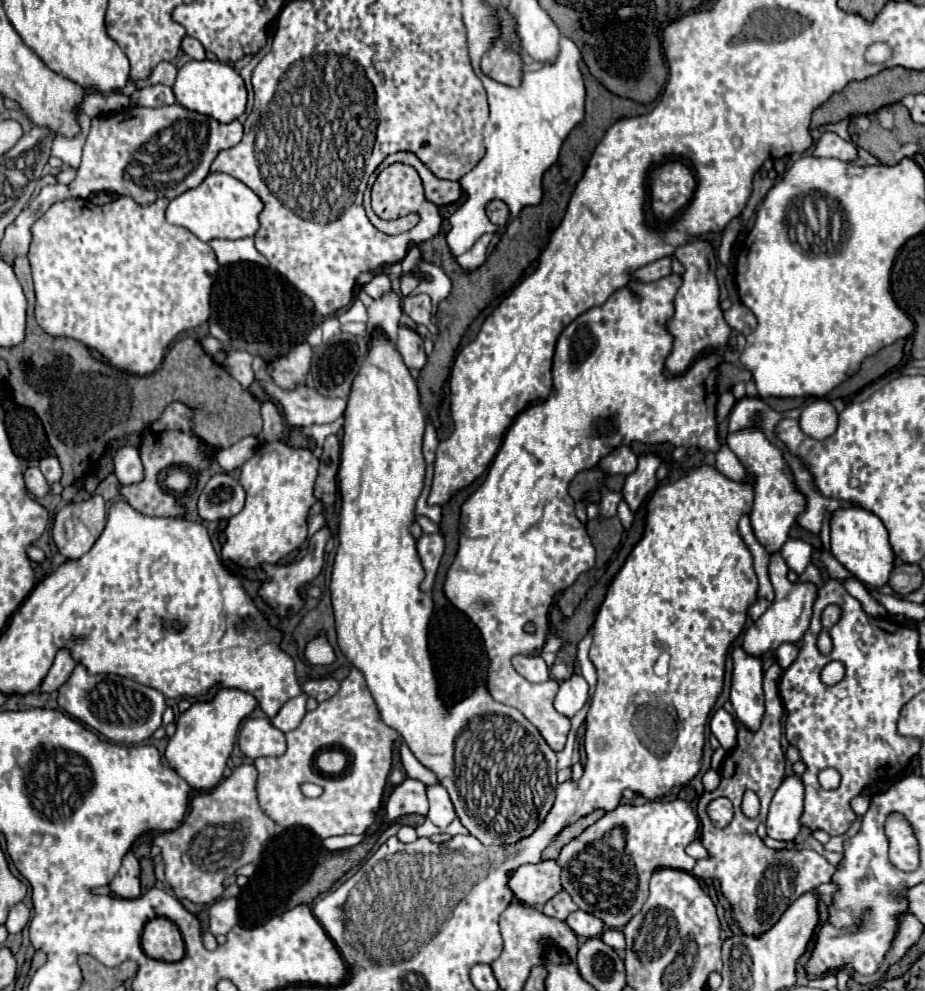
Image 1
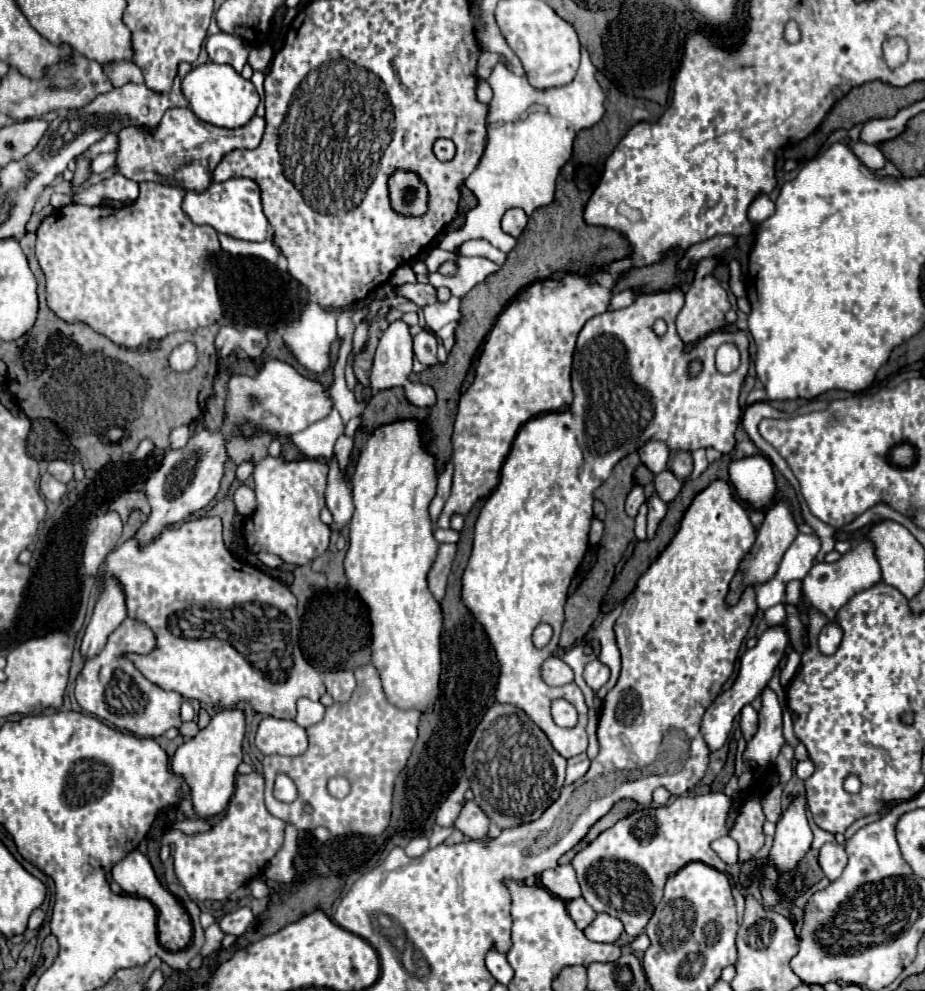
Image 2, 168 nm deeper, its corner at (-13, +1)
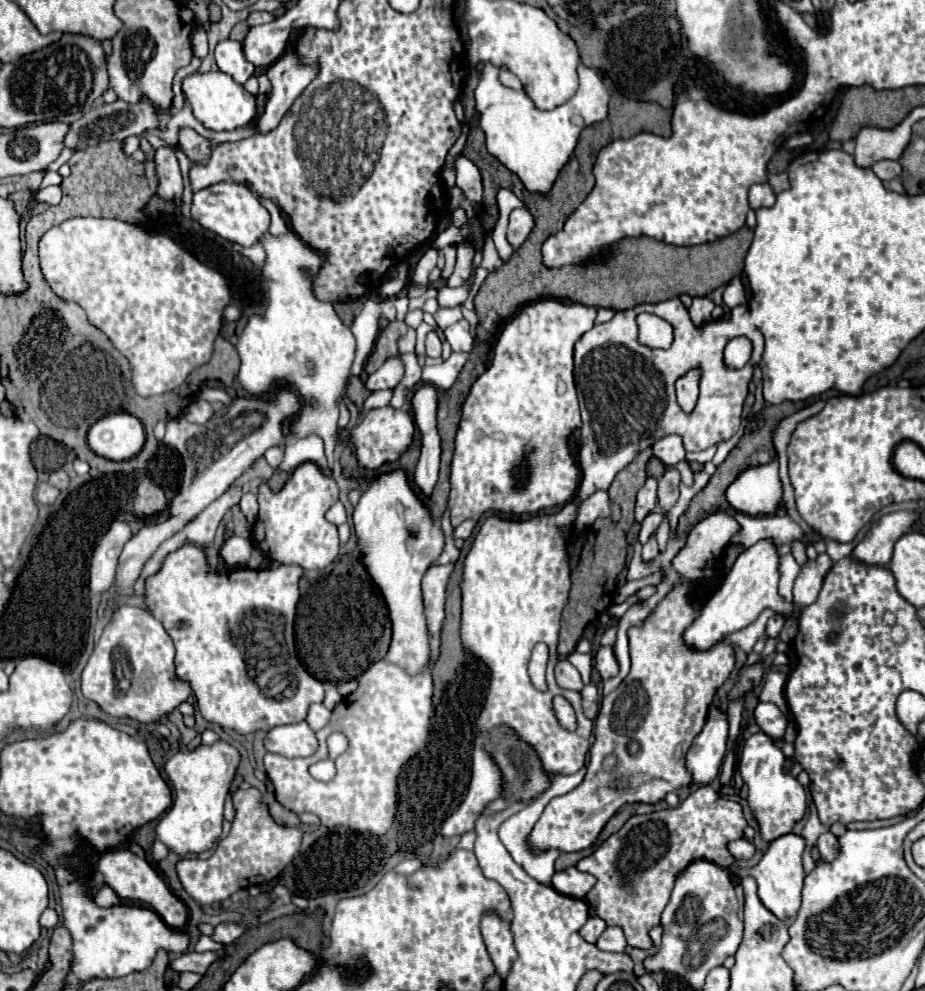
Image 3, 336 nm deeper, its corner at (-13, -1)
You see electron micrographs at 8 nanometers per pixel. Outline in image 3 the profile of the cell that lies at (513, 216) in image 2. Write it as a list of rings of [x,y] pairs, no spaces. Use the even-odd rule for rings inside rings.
[[[518,208],[510,214],[510,222],[508,222],[508,232],[506,238],[510,242],[512,248],[522,246],[522,242],[528,238],[530,230],[534,226],[534,218],[526,208]]]

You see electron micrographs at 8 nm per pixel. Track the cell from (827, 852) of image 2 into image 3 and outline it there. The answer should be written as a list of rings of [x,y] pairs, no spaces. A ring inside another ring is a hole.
[[[824,832],[820,838],[818,838],[818,850],[820,850],[820,854],[822,854],[822,858],[826,860],[826,862],[830,862],[830,860],[834,860],[836,858],[836,854],[838,854],[838,838],[832,834],[832,832]]]

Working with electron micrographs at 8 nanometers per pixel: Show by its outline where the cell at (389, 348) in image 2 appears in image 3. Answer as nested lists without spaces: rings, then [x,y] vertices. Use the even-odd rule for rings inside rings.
[[[392,358],[386,360],[374,374],[368,376],[368,380],[364,382],[364,386],[368,390],[386,390],[386,388],[396,388],[396,384],[400,382],[404,374],[404,366],[400,362],[400,358]]]

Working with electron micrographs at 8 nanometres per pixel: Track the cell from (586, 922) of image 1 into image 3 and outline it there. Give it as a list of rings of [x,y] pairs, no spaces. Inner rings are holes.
[[[608,926],[604,930],[604,934],[598,938],[596,946],[606,952],[624,952],[624,948],[626,948],[624,932],[618,926]]]

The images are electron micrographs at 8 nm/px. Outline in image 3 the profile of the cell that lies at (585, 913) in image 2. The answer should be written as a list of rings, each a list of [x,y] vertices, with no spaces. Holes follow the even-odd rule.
[[[590,916],[588,922],[584,924],[584,928],[580,930],[580,934],[582,934],[582,938],[584,938],[586,942],[596,944],[596,940],[598,940],[598,936],[604,932],[604,928],[606,928],[606,922],[604,922],[604,920],[600,920],[598,916]]]

